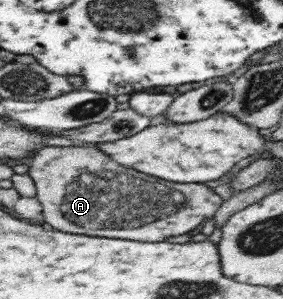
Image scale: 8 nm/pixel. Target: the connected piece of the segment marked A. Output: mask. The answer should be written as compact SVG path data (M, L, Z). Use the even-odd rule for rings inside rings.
M93 144L42 148L33 158L29 176L37 187L45 222L71 234L163 242L204 224L224 201L205 183L171 182L120 166Z

